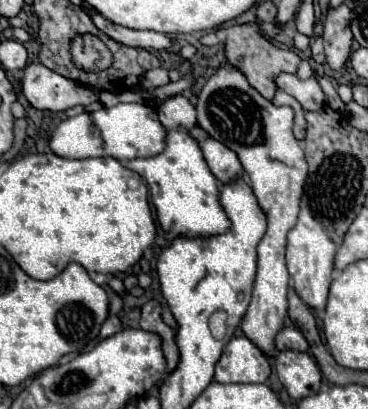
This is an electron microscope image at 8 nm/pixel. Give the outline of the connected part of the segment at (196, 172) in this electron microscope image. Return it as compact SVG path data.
M169 131L169 133L177 133L177 141L169 141L177 143L177 161L171 161L161 153L147 159L131 159L125 163L127 169L139 173L147 181L150 201L157 211L157 219L167 241L173 241L181 235L211 237L229 231L231 223L219 203L217 179L209 171L197 141L183 131Z

